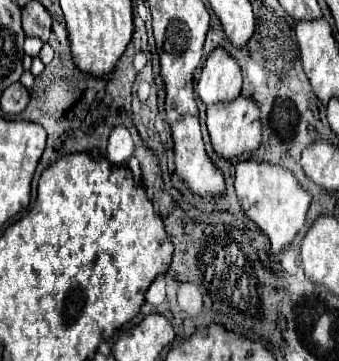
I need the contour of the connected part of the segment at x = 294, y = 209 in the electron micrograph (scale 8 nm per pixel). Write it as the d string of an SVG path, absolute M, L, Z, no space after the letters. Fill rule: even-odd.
M255 158L237 164L235 190L243 212L261 228L269 238L271 250L281 252L291 244L299 230L305 228L305 216L311 202L311 194L297 182L295 174L287 168L271 162L259 162Z

